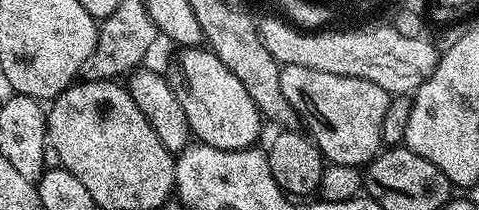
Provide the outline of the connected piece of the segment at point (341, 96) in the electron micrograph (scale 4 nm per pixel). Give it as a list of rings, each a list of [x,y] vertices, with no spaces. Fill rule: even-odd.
[[[284,66],[280,71],[280,87],[302,126],[304,122],[303,129],[329,163],[364,168],[380,153],[382,119],[390,96],[378,84],[365,78],[334,76],[334,72],[318,72],[314,68]]]

